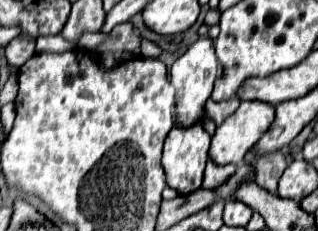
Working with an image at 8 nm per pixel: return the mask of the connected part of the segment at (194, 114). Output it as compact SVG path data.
M200 37L196 43L188 47L188 51L172 65L170 69L172 75L172 85L176 87L176 121L180 125L192 125L194 121L204 121L206 131L213 136L216 131L216 125L206 117L204 103L212 93L212 83L218 75L218 59L216 59L216 41L212 37Z

